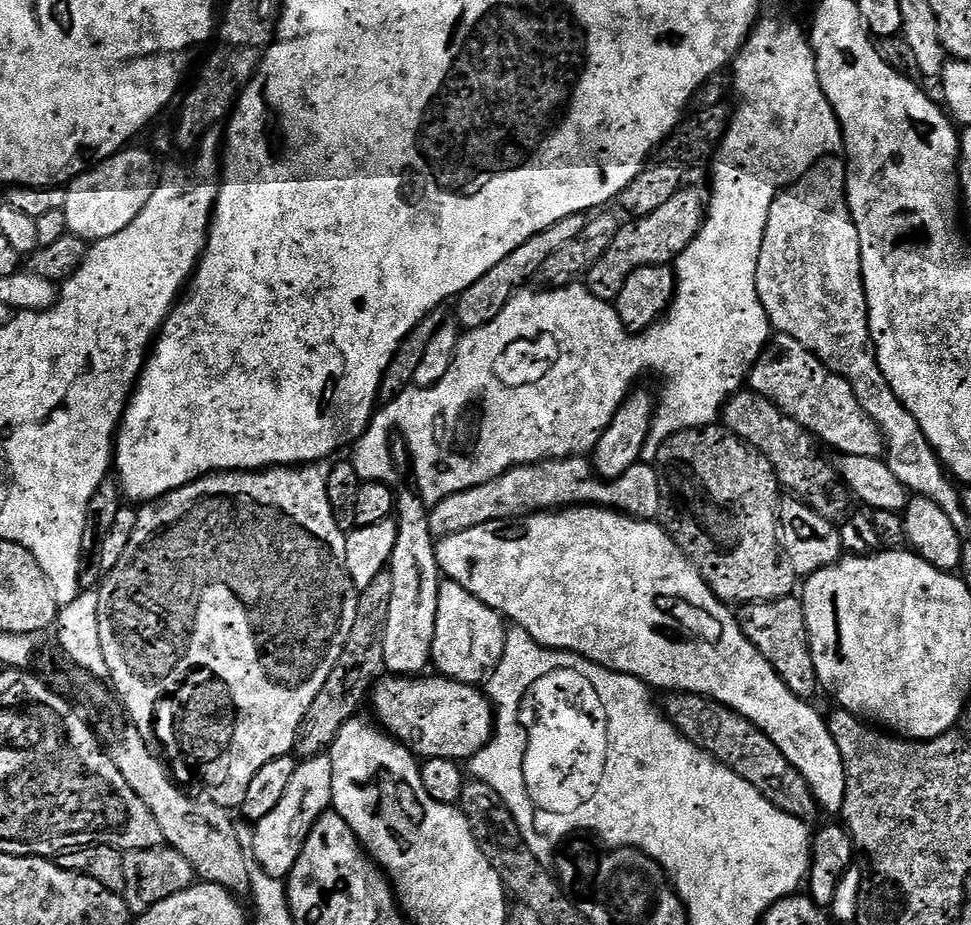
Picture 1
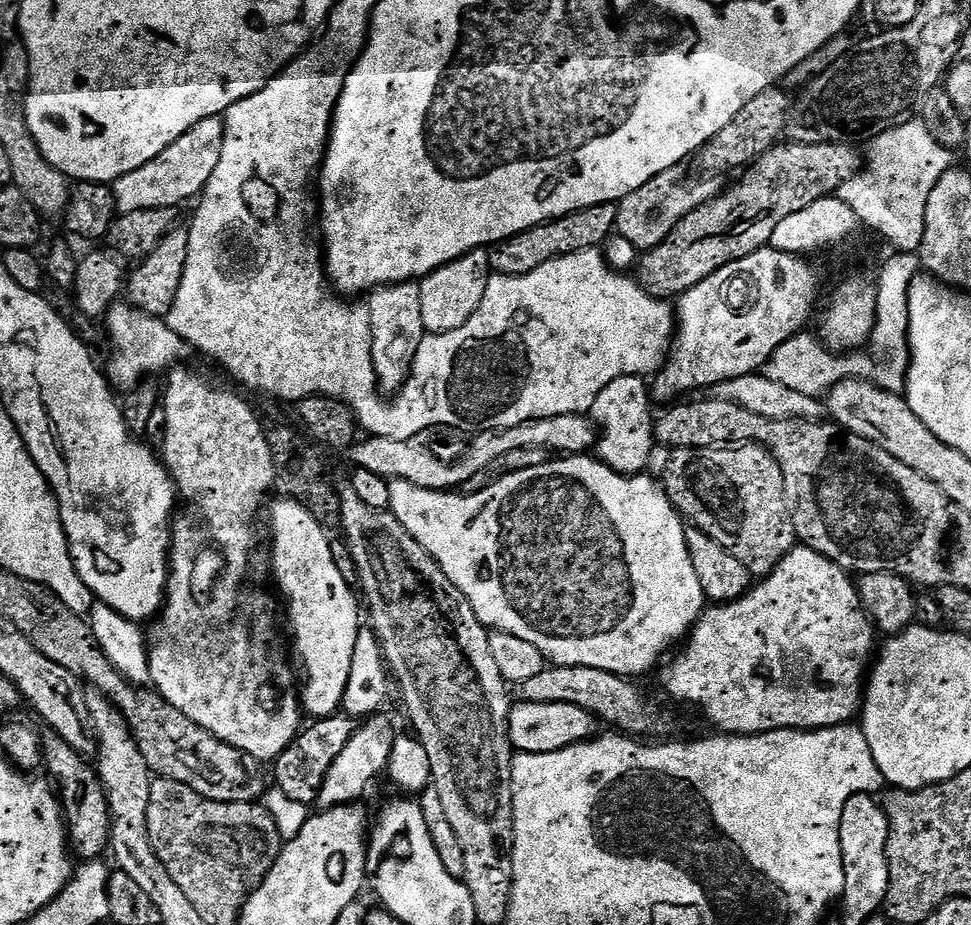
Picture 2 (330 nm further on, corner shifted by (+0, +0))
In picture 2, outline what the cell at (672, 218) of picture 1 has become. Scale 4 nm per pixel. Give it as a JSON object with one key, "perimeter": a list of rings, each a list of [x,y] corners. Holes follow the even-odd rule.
{"perimeter":[[[781,142],[774,145],[766,154],[762,154],[743,173],[744,177],[733,188],[725,187],[719,196],[710,202],[698,206],[665,240],[658,246],[647,249],[638,260],[638,283],[657,298],[679,298],[686,290],[698,286],[710,274],[722,270],[730,262],[738,262],[759,248],[771,245],[774,229],[790,214],[798,214],[798,210],[806,210],[810,202],[818,202],[827,196],[836,196],[840,187],[848,180],[856,177],[862,167],[862,156],[855,152],[853,145],[848,142],[838,144],[793,144]]]}

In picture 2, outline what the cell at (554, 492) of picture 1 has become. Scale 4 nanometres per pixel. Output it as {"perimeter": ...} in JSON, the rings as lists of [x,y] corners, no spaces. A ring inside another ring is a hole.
{"perimeter":[[[619,376],[594,398],[590,419],[598,429],[595,455],[615,472],[624,476],[639,476],[652,460],[654,449],[654,401],[650,384],[643,376]]]}

